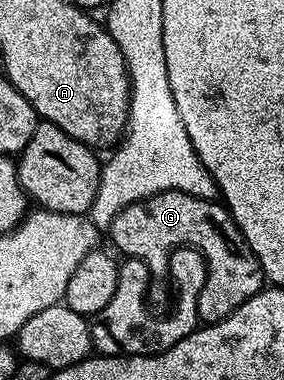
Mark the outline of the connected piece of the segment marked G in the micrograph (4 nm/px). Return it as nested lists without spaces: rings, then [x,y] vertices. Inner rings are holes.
[[[183,191],[160,193],[123,207],[109,225],[107,236],[121,255],[146,263],[154,263],[161,255],[168,256],[175,247],[199,250],[205,256],[205,282],[203,291],[199,291],[197,315],[205,323],[227,319],[266,284],[259,259],[220,200],[199,199]]]

